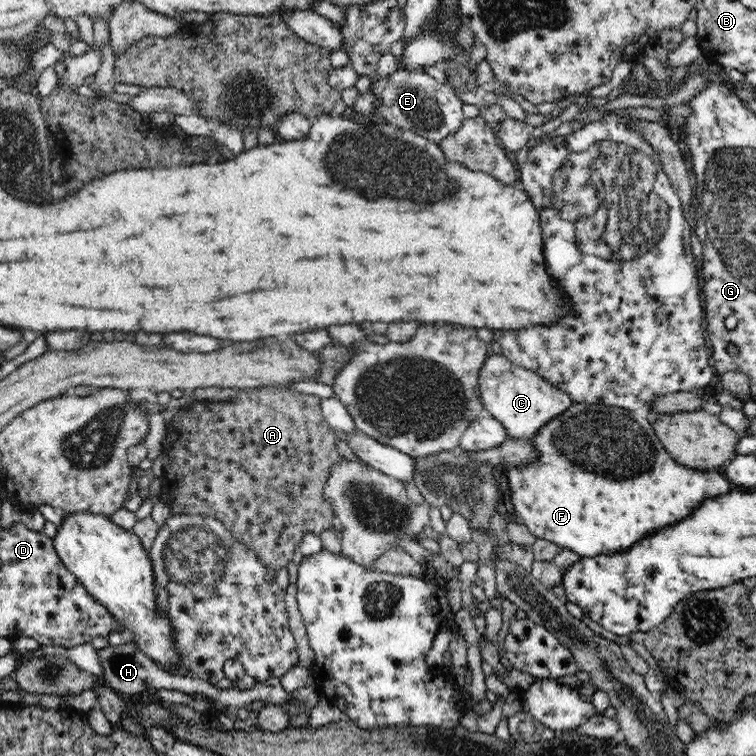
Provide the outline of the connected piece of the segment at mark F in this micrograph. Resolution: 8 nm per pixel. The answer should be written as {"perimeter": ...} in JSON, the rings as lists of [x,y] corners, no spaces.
{"perimeter":[[[573,402],[570,408],[555,416],[552,420],[546,421],[530,439],[531,446],[535,448],[537,459],[529,465],[511,466],[506,468],[506,476],[510,487],[510,500],[514,506],[519,522],[525,525],[536,539],[542,538],[556,544],[561,549],[568,549],[576,552],[582,558],[594,558],[594,556],[602,556],[602,554],[614,554],[614,552],[628,552],[634,544],[638,544],[640,538],[644,538],[646,534],[654,534],[658,531],[656,528],[668,526],[678,522],[680,518],[688,516],[702,500],[710,498],[710,496],[720,496],[730,492],[730,481],[725,477],[721,470],[702,471],[694,468],[688,468],[678,464],[664,448],[660,439],[657,437],[653,424],[651,424],[642,414],[634,414],[631,410],[623,409],[615,406],[604,406],[601,404],[588,404]]]}

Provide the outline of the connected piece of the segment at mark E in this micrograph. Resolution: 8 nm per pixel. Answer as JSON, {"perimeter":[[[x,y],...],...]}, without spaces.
{"perimeter":[[[399,69],[386,78],[372,82],[370,91],[380,99],[378,114],[383,116],[388,124],[414,131],[436,143],[450,132],[456,132],[465,118],[462,113],[462,100],[454,88],[446,82],[437,82],[425,72]]]}

